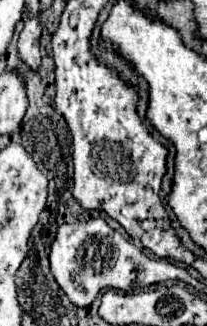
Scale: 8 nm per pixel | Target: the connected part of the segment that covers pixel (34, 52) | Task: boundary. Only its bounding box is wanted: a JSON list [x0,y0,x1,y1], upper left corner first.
[18,17,42,69]

